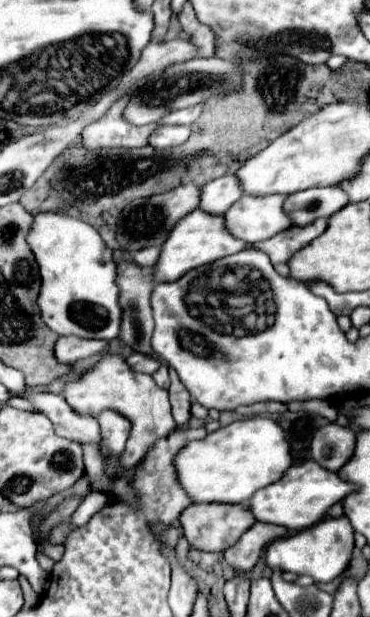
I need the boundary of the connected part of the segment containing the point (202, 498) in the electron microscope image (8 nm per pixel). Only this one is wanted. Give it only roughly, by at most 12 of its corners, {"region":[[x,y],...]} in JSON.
{"region":[[246,417],[182,447],[194,503],[246,503],[290,467],[278,423]]}

